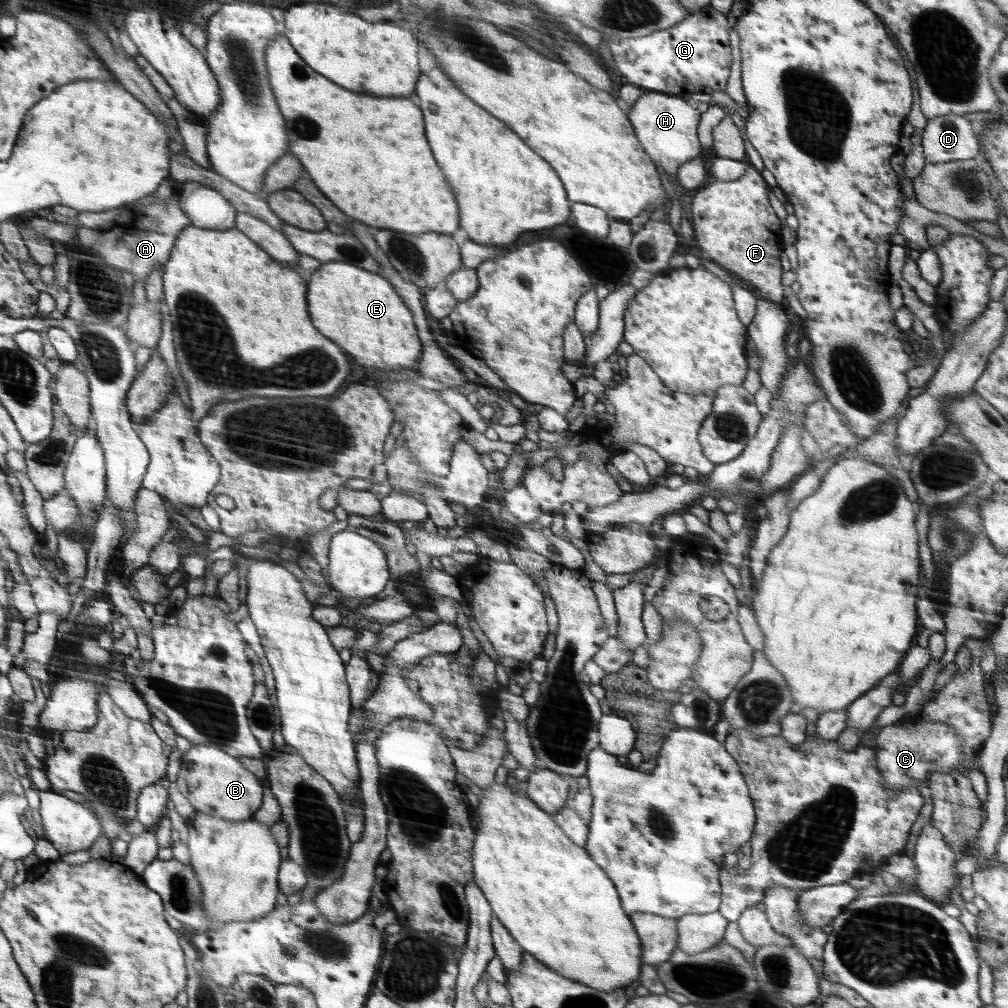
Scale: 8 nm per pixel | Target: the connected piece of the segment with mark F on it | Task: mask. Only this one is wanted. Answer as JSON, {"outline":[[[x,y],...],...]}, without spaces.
{"outline":[[[749,165],[738,180],[705,183],[694,196],[690,212],[693,243],[720,267],[752,284],[759,297],[780,305],[784,292],[780,255],[784,244],[780,238],[780,220],[768,202],[768,186],[760,171]]]}

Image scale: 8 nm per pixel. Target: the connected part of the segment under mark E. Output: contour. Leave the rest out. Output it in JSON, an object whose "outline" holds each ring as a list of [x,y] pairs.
{"outline":[[[330,261],[309,273],[310,276],[310,316],[318,324],[318,332],[330,336],[336,344],[342,344],[352,358],[368,370],[408,369],[420,356],[422,344],[418,340],[414,312],[405,304],[404,299],[390,281],[378,273],[370,272],[350,262]]]}

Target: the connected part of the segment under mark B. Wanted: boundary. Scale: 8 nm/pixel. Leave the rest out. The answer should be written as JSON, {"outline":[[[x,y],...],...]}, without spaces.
{"outline":[[[193,744],[182,756],[178,786],[197,812],[230,821],[249,820],[262,804],[262,786],[237,757],[216,744]]]}

